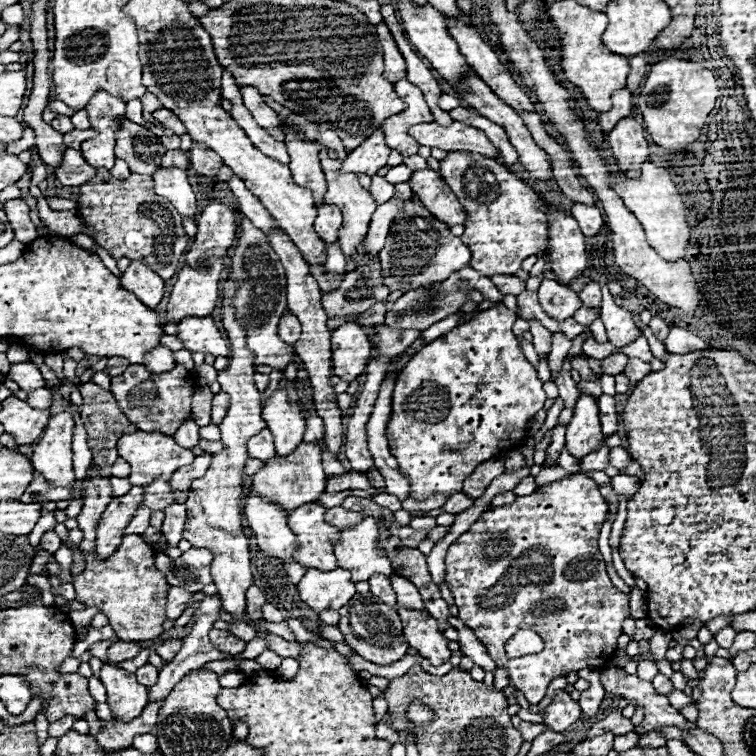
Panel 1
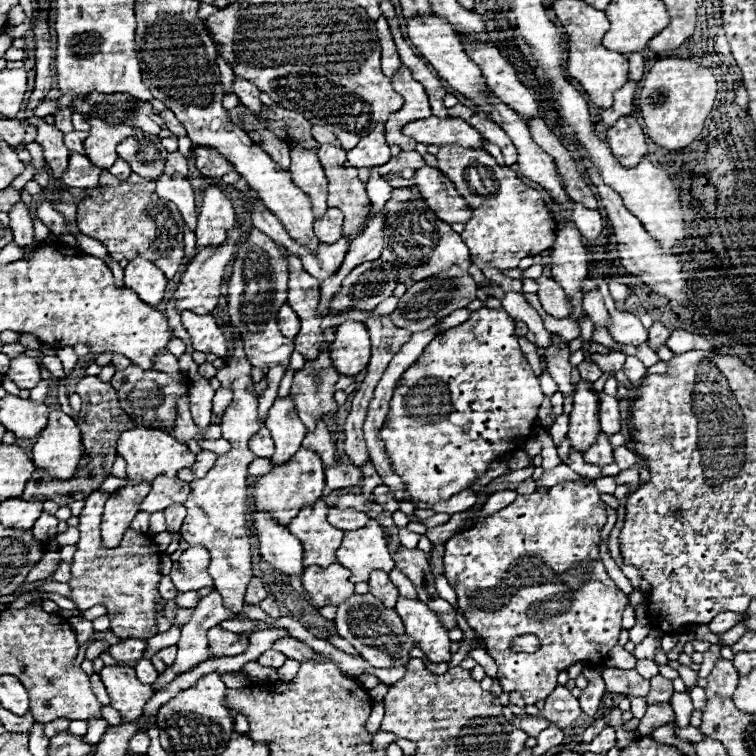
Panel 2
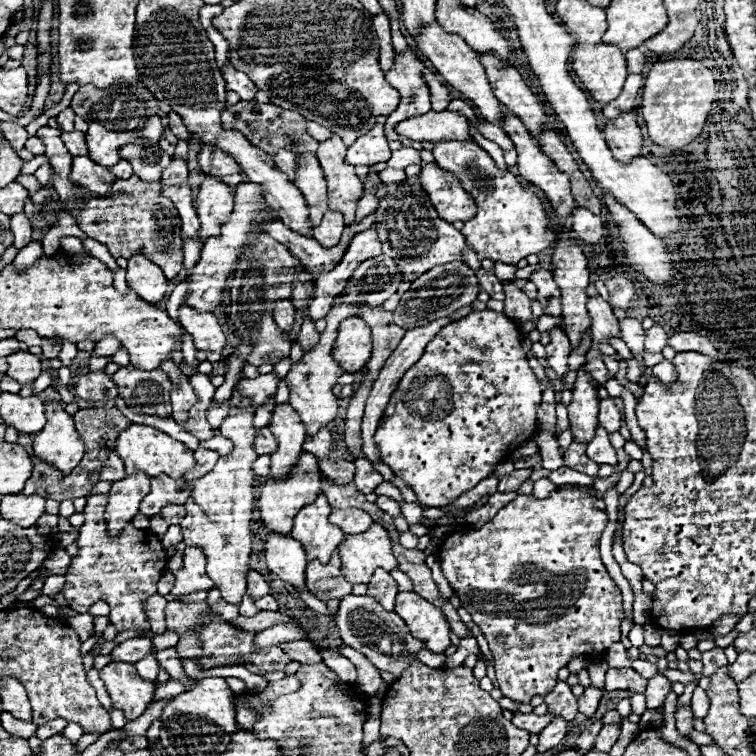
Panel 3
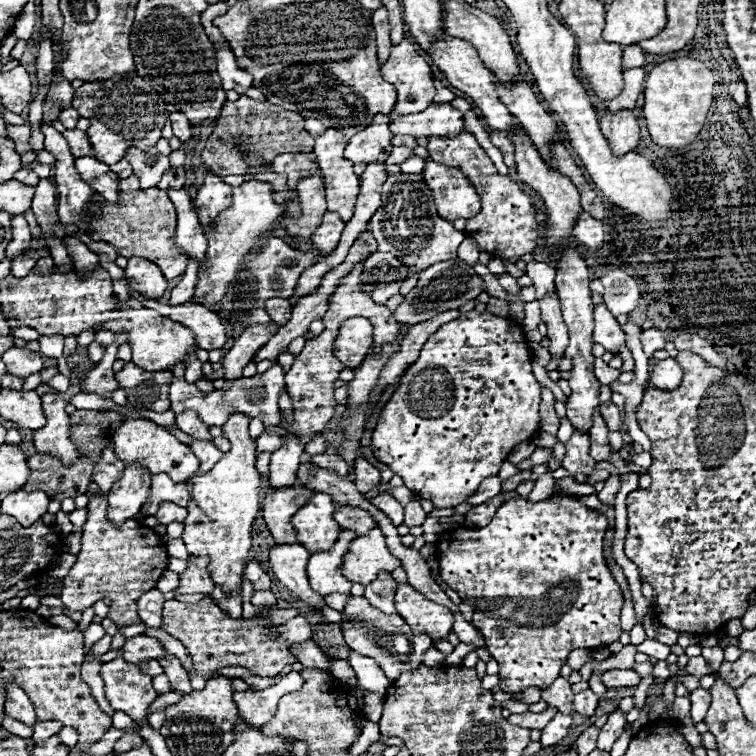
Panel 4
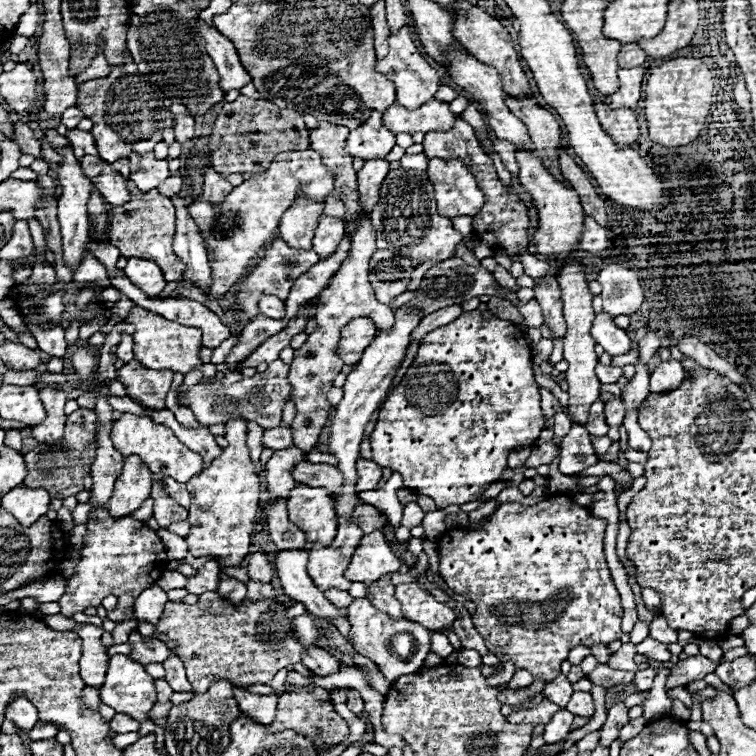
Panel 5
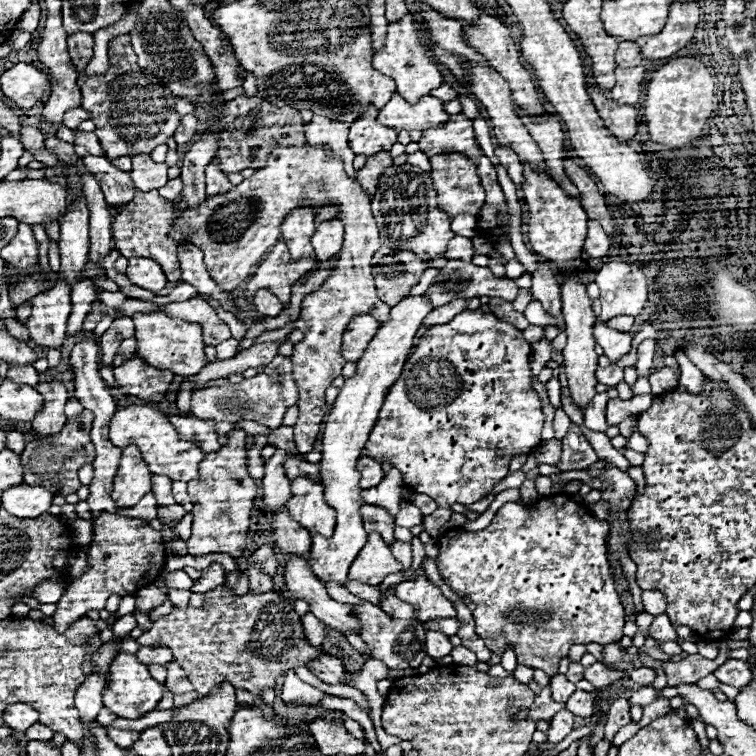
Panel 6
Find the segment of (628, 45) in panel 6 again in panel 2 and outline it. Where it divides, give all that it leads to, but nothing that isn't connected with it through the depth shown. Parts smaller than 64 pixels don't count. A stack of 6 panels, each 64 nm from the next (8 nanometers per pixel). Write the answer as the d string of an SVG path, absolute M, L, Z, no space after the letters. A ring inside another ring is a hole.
M634 52L634 54L628 54L628 62L630 62L630 80L640 80L642 74L644 74L644 58L640 52Z

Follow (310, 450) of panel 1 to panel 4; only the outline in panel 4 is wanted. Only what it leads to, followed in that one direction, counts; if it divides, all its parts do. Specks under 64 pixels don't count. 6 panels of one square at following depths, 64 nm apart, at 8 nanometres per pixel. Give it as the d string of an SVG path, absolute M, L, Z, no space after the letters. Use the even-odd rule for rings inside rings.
M296 484L292 488L282 488L282 490L270 488L270 492L262 502L262 512L264 512L266 526L274 536L274 542L278 544L298 542L290 518L296 512L296 508L300 508L300 504L306 502L306 496L310 496L310 492L312 490L302 484Z

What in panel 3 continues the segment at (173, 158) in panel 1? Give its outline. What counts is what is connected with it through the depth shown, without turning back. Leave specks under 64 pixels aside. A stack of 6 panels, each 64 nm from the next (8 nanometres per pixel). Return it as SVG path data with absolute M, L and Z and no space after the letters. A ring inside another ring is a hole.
M172 160L172 164L162 172L162 184L178 186L184 184L188 178L188 168L184 160Z

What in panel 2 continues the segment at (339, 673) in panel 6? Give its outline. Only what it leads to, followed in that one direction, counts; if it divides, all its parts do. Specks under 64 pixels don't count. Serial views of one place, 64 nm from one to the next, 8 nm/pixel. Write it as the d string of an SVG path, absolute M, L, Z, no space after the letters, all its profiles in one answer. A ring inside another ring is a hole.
M294 638L276 640L272 648L278 650L278 652L282 652L286 658L298 660L298 662L302 662L302 660L314 660L314 656L316 656L316 652L308 644L304 644L300 640L294 640Z

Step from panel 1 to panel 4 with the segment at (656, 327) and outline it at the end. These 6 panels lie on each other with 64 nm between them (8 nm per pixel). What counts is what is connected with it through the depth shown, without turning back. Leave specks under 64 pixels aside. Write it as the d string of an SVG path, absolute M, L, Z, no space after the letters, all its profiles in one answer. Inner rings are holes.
M650 328L650 330L644 330L642 332L642 338L640 338L640 342L642 342L642 348L644 348L644 352L646 352L646 356L650 358L656 350L662 350L664 348L664 336L662 336L662 332L660 330L656 330L656 328Z

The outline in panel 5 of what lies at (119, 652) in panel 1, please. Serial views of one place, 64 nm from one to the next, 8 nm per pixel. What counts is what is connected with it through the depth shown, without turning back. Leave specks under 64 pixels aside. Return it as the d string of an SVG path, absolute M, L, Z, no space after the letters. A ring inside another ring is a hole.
M138 630L130 632L130 644L132 644L130 658L140 664L152 664L152 662L162 664L164 660L168 660L172 656L164 642L160 642L160 640L146 640L144 642Z

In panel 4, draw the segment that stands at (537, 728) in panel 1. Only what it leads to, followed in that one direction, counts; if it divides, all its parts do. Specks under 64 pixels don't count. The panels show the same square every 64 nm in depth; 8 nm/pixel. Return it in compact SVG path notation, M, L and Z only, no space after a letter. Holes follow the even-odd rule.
M546 708L544 712L524 712L524 714L510 714L508 716L508 720L510 720L510 724L518 724L518 726L522 726L522 728L530 728L530 730L534 730L534 728L538 728L538 730L542 730L552 718L554 718L554 714L556 714L558 710L556 708Z

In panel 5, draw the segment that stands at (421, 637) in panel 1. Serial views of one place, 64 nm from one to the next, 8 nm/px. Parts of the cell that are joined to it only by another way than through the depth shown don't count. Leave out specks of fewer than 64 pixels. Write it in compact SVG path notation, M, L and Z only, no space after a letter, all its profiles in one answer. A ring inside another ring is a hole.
M418 582L398 584L396 586L396 598L400 600L404 616L408 620L418 622L432 632L442 632L456 618L456 614L450 606L446 606L444 602L438 602Z

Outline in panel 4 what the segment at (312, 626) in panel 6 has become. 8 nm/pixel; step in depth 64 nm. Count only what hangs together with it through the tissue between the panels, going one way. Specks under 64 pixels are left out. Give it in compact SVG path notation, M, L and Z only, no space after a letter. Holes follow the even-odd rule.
M296 616L296 618L288 620L284 626L280 626L280 636L282 636L282 640L286 640L290 644L298 644L298 642L312 640L312 630L304 616Z

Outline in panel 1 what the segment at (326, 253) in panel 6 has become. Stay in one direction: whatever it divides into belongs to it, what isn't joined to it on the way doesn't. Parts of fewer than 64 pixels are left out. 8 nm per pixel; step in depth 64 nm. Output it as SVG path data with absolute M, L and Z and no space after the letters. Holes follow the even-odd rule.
M324 204L322 208L318 208L318 216L314 222L314 230L320 234L320 238L326 244L332 244L338 240L338 230L342 226L342 212L334 206Z

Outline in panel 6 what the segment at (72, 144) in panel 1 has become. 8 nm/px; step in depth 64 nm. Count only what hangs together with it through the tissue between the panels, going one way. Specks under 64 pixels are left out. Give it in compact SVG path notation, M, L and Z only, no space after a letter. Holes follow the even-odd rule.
M76 132L76 142L74 142L74 150L76 154L82 158L82 156L104 156L104 150L96 138L94 132L90 134L82 134L82 132Z

